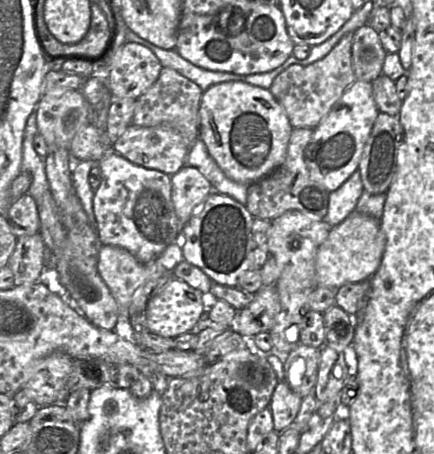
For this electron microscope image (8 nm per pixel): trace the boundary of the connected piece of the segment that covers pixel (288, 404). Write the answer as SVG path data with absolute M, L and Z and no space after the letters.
M278 382L268 406L273 418L273 431L281 434L289 428L299 412L301 402L302 398L285 382Z

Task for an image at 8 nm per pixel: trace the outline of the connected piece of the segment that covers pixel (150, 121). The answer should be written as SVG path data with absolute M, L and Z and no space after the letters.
M163 67L156 82L137 98L131 124L141 127L172 126L191 147L199 138L199 109L203 92L197 84L176 70Z

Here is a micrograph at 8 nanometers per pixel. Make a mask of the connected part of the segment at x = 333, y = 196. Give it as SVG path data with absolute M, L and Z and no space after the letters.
M357 169L336 191L330 192L328 212L323 220L332 227L340 224L356 210L363 192L361 175Z

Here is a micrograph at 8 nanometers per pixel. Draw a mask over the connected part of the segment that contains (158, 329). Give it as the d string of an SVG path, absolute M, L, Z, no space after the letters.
M173 277L149 303L148 330L174 339L190 332L208 308L208 295Z

